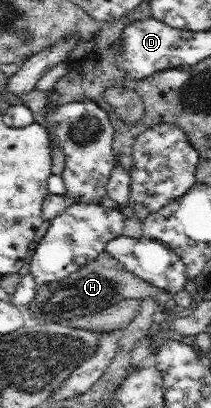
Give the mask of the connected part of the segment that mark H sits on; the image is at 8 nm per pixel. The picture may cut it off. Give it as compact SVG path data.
M102 251L94 261L80 267L70 277L38 286L34 299L30 301L27 307L34 312L36 317L46 320L48 324L56 324L69 321L74 317L99 314L110 305L116 305L124 299L140 300L142 297L144 299L155 297L158 303L164 303L172 295L170 295L170 292L160 289L138 277L135 273L128 271L125 265L119 263L112 254Z

